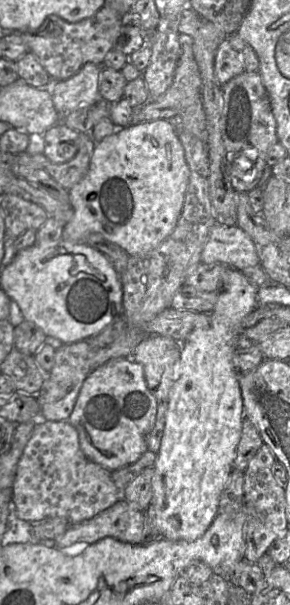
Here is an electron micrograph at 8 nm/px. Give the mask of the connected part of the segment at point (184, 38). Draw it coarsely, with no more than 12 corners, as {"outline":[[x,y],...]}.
{"outline":[[180,33],[172,84],[132,124],[171,119],[202,100],[194,38]]}

